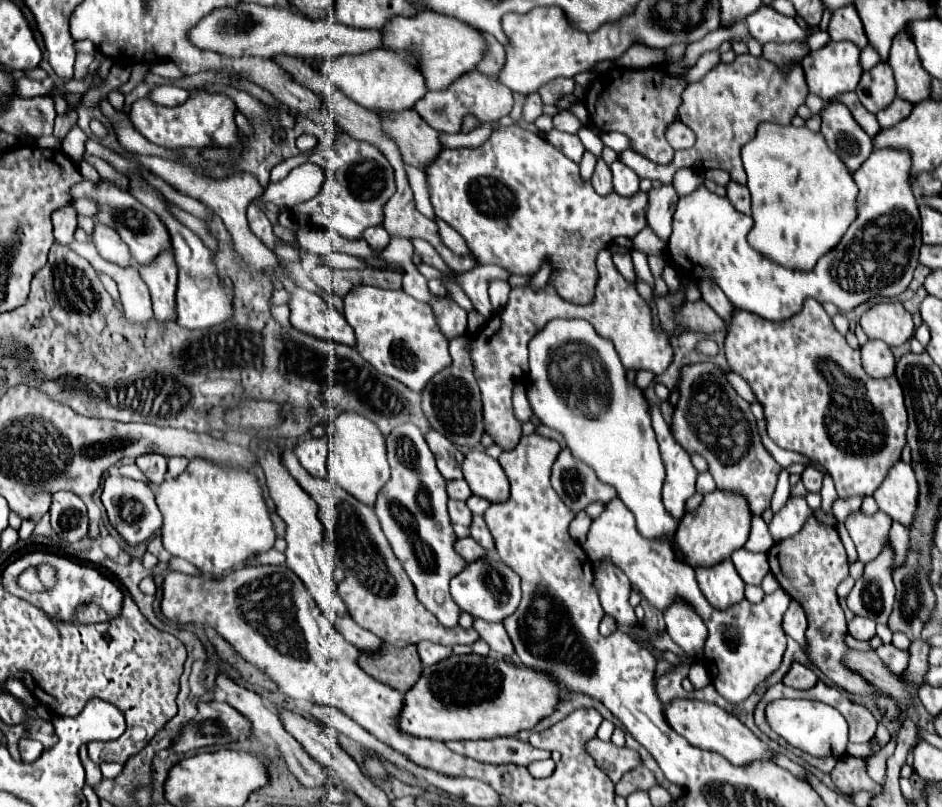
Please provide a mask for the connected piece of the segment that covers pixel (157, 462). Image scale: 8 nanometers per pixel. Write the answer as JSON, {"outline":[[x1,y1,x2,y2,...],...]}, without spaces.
{"outline":[[151,453,151,455,141,455,137,457,137,467,143,471,143,475,153,483,159,485,165,481,167,473,167,459,163,455]]}

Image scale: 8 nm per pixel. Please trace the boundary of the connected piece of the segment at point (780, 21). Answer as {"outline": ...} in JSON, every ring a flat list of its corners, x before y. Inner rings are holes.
{"outline":[[761,5,757,11,753,11,745,23,751,37,759,43,789,43,807,39,807,33,795,23,793,17,785,17,767,5]]}

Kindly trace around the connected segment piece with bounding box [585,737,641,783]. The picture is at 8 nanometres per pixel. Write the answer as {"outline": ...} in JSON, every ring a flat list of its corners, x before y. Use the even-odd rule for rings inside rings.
{"outline":[[597,737,585,743,585,751,593,757,595,765,609,775,613,783,617,783,623,773,641,765,641,759,633,749,617,747,613,743,603,743]]}

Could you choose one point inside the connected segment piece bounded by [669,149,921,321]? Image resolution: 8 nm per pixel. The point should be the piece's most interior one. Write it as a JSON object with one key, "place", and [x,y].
{"place":[877,256]}

